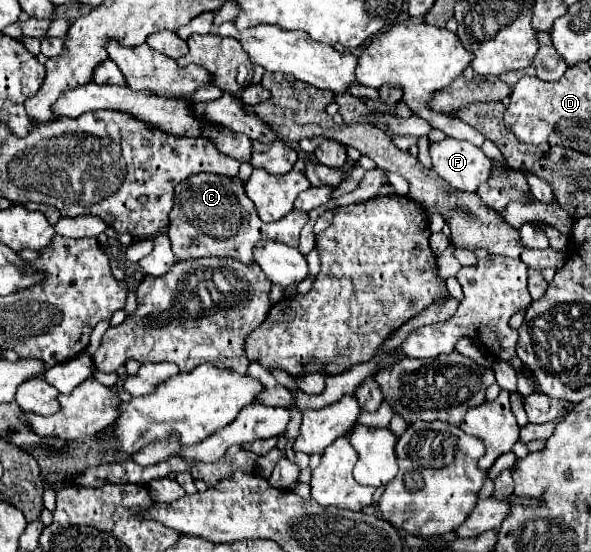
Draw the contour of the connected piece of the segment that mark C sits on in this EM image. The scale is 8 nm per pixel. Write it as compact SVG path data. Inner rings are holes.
M195 174L191 180L175 186L175 204L169 214L167 236L177 260L219 256L253 264L253 248L259 242L277 240L287 246L299 246L299 232L309 222L309 214L295 210L278 221L265 223L255 214L255 204L247 198L243 186L243 180L237 176L225 178L219 174Z

